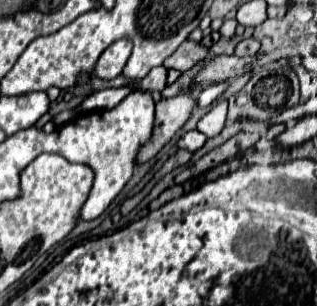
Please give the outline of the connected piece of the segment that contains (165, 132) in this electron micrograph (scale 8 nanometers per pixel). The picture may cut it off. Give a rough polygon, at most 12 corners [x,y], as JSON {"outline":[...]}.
{"outline":[[183,93],[157,103],[153,137],[137,165],[153,159],[185,125],[195,99]]}

